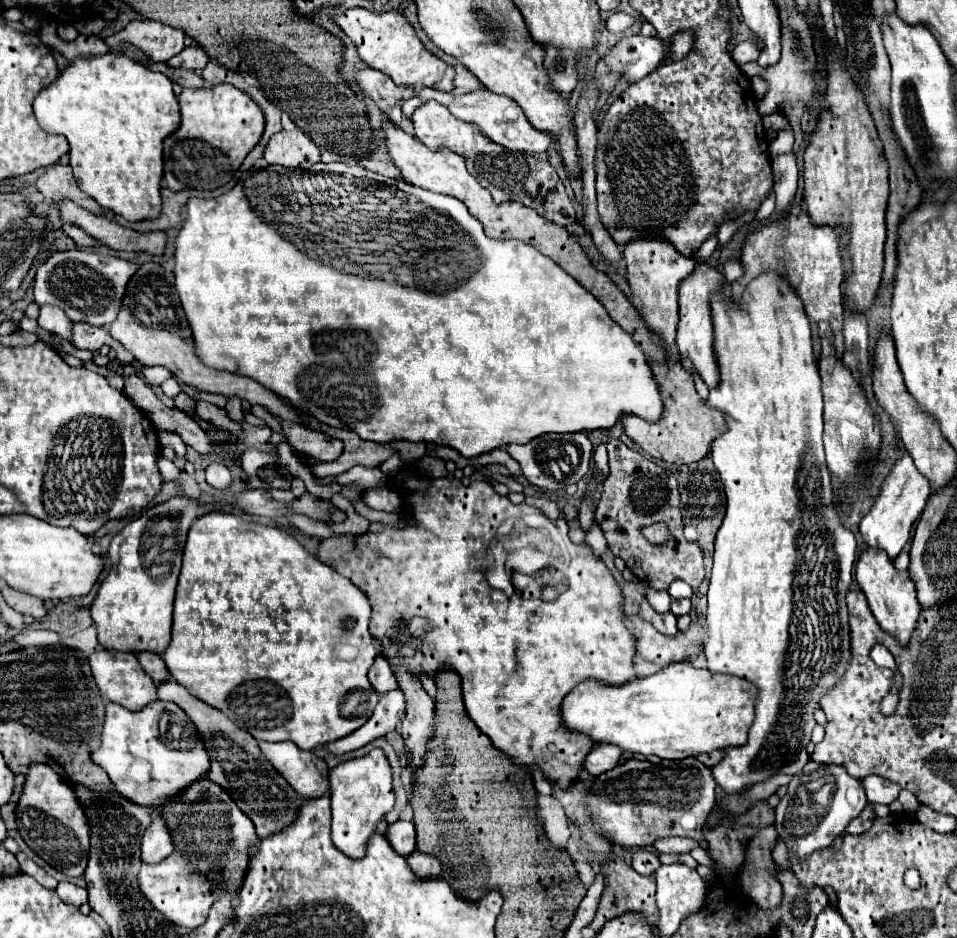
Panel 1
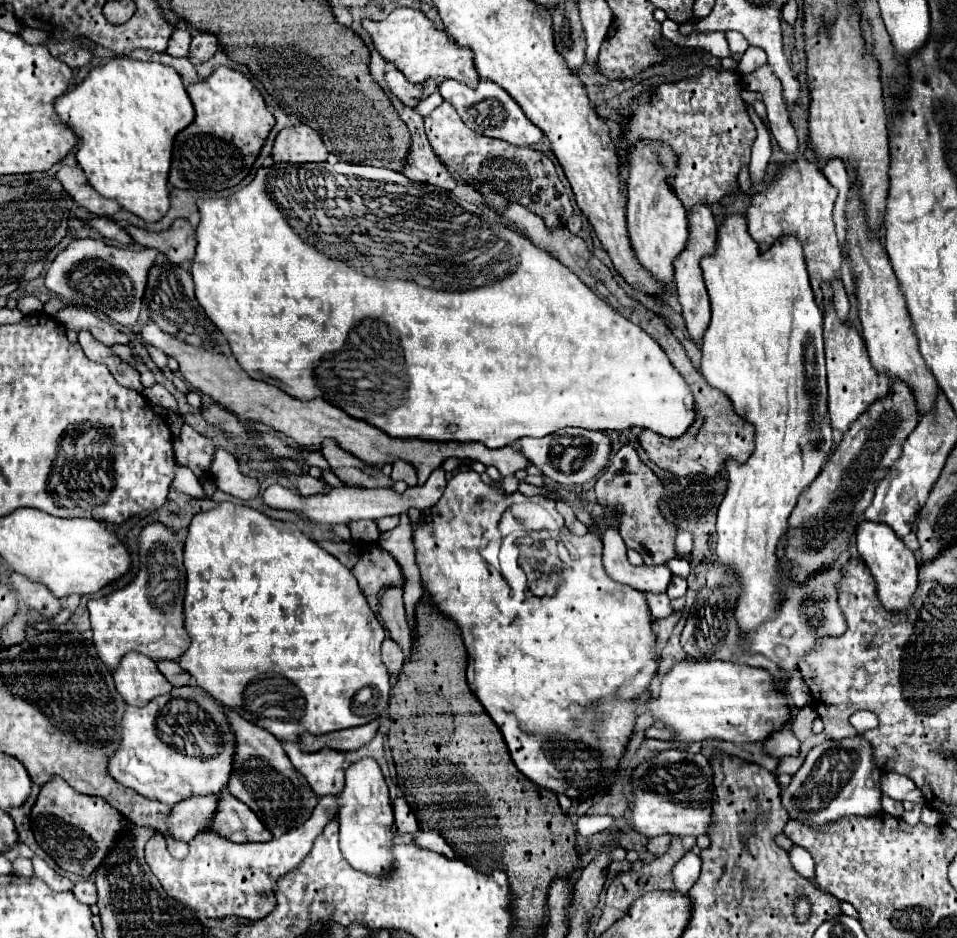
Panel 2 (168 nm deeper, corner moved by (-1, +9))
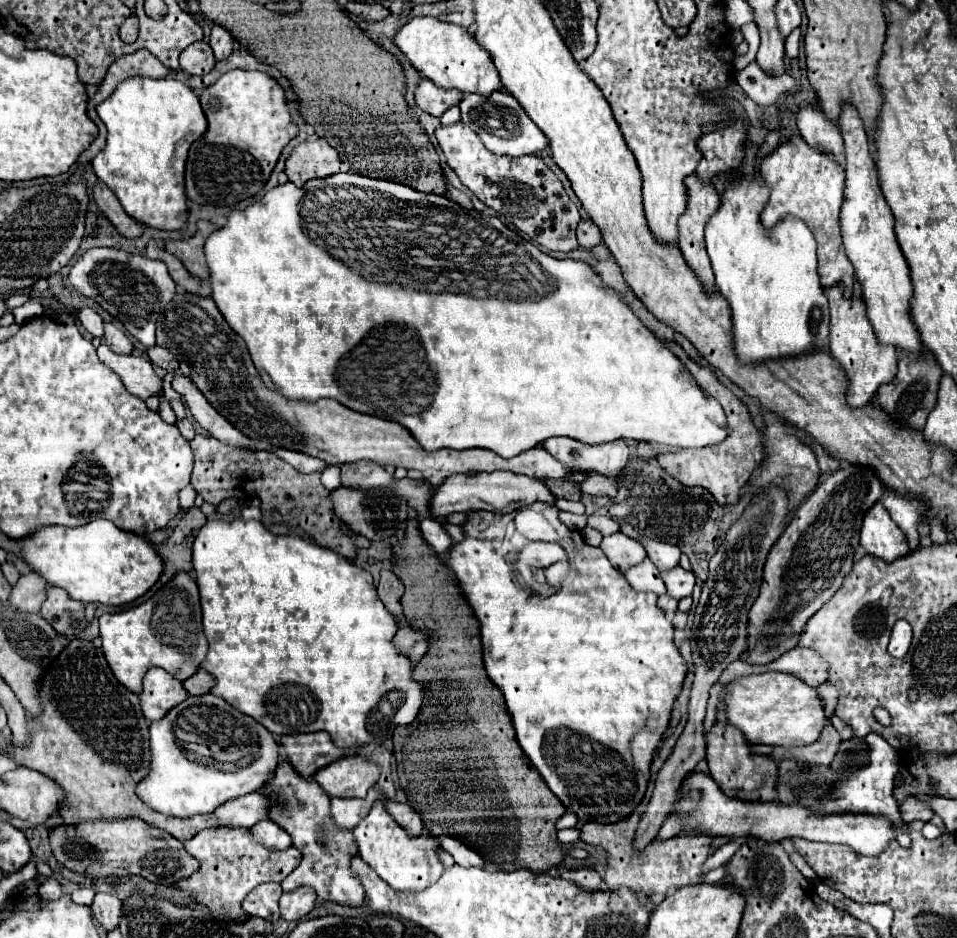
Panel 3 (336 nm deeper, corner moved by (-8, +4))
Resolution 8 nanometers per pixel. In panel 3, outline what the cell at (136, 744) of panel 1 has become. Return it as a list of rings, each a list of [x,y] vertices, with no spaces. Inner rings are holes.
[[[211,693],[199,697],[189,695],[177,707],[169,709],[163,719],[151,723],[149,749],[151,749],[149,775],[145,775],[141,783],[137,783],[137,797],[141,797],[141,801],[153,807],[155,811],[175,817],[209,813],[233,797],[257,791],[269,777],[273,777],[273,771],[279,761],[275,737],[269,731],[265,731],[265,727],[261,727],[261,723],[257,723],[253,717],[237,711],[221,697]],[[187,753],[197,753],[197,761],[191,761]]]

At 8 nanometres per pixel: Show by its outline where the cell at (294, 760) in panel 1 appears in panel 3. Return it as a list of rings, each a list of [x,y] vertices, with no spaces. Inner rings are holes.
[[[361,755],[341,757],[313,775],[329,797],[365,797],[377,777],[379,767]]]

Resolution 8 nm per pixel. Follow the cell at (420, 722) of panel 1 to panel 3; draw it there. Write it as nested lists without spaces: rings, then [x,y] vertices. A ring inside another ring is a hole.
[[[387,569],[381,571],[381,581],[379,581],[379,585],[377,585],[377,595],[379,595],[379,599],[383,601],[385,609],[387,609],[393,617],[401,617],[401,615],[403,615],[403,607],[401,607],[403,583],[401,583],[401,579],[399,579],[395,573],[391,573],[391,571],[387,571]]]

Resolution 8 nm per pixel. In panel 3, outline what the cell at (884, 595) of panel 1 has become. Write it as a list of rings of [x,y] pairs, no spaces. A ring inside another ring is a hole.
[[[881,503],[871,507],[863,519],[861,547],[885,563],[893,563],[911,553],[903,531],[891,521],[887,509]]]

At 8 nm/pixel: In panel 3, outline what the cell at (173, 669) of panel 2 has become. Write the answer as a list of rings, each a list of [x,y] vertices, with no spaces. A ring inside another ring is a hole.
[[[197,669],[197,675],[191,675],[189,679],[183,681],[183,687],[187,689],[189,695],[205,695],[213,685],[215,685],[213,677],[203,669]]]

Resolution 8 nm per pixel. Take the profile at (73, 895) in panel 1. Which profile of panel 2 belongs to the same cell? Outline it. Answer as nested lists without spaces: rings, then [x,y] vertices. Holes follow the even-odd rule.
[[[82,880],[82,882],[76,882],[74,886],[74,896],[82,902],[82,904],[88,904],[88,906],[94,906],[98,896],[96,896],[96,884],[92,880]]]

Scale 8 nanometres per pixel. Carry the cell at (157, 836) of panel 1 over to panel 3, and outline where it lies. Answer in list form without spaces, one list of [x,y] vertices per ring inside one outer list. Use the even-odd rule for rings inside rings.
[[[249,793],[217,807],[213,817],[219,827],[251,827],[261,819],[267,819],[269,801],[259,793]]]

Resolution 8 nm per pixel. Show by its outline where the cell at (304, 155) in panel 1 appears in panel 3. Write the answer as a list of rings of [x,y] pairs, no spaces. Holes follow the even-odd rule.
[[[311,135],[291,151],[285,161],[285,173],[291,183],[301,187],[309,179],[339,173],[339,165],[337,151],[323,137]]]

